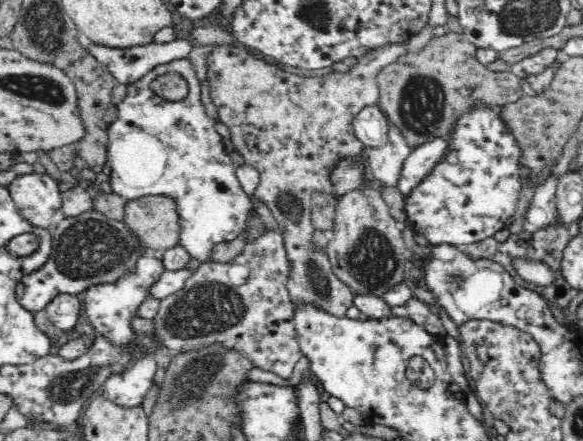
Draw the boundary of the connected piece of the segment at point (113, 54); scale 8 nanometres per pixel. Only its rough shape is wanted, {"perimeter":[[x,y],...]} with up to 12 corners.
{"perimeter":[[176,39],[131,49],[87,48],[117,83],[187,58],[196,42]]}

